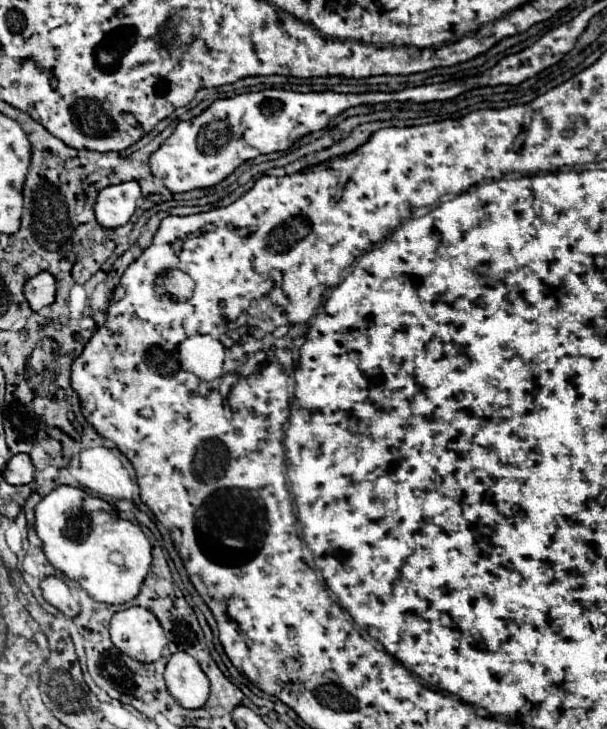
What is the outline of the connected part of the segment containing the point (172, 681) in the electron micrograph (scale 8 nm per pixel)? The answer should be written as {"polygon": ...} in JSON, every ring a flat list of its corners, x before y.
{"polygon":[[177,652,165,668,165,686,175,702,187,710,203,708,209,698,209,682,199,662,187,652]]}

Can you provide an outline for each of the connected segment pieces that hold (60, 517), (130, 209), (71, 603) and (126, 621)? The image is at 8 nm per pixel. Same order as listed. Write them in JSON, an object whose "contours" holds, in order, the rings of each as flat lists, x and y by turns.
{"contours":[[[57,486,35,506,35,532,43,542,47,560,69,580,75,580,85,592,89,592,93,600,105,604,125,604,139,594,151,564,151,544,137,524,119,518,117,510,105,500,75,486]],[[135,180,103,188,95,200,97,222,109,230,125,226,135,214,139,198,141,186]],[[47,576,41,582,41,590,43,590,43,598,51,606,55,606,61,614,65,614,69,618,75,618,79,614,79,600,63,580]],[[125,608,111,618,111,642,129,658,157,662,167,644,159,620,145,608]]]}

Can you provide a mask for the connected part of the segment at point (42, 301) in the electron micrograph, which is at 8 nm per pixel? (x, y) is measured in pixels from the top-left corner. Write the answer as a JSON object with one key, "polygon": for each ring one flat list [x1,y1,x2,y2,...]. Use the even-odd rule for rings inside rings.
{"polygon":[[39,272,37,276,33,276,25,282,23,294,25,294,31,310,39,312,43,306,53,304,53,300,55,300,55,278,47,272]]}

